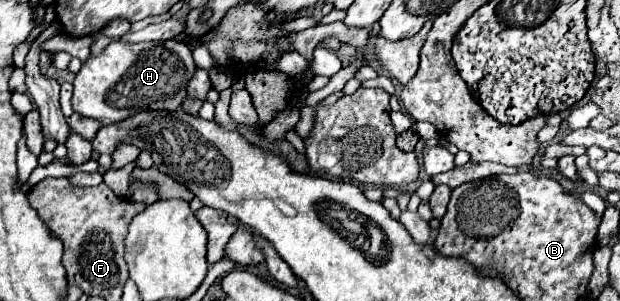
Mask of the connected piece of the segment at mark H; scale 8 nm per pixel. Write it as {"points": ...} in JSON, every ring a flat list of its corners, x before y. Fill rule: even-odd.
{"points":[[113,40,99,56,89,56,81,70,73,80,73,110,81,116,95,118,95,120,109,120,119,122,135,112,141,110,177,110,187,96,187,82,195,74,195,62,191,50,181,40,167,40,167,42,141,42,141,44,127,44,123,40]]}

